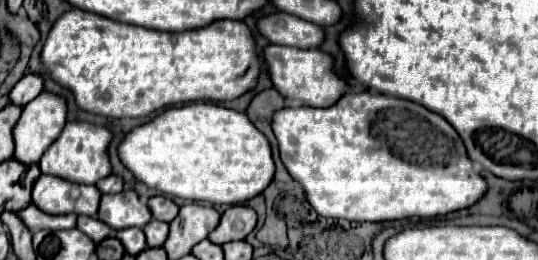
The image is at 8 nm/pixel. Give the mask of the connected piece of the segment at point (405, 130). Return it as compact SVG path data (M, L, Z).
M368 92L346 94L346 96L342 96L342 100L338 100L338 104L334 104L330 108L284 108L284 110L276 112L272 128L274 128L274 134L280 144L280 156L282 156L284 166L288 168L290 176L304 186L304 190L308 194L308 202L314 206L314 210L326 218L344 218L344 220L352 220L352 222L390 222L390 220L402 220L402 218L410 218L410 216L434 218L434 216L444 216L444 214L450 214L450 212L456 212L462 208L470 208L480 198L484 198L484 194L488 192L488 184L478 172L474 172L472 160L468 158L466 146L464 146L462 138L458 136L458 132L440 114L430 112L428 108L424 108L416 102L410 102L410 100L384 96L384 94L372 96Z

